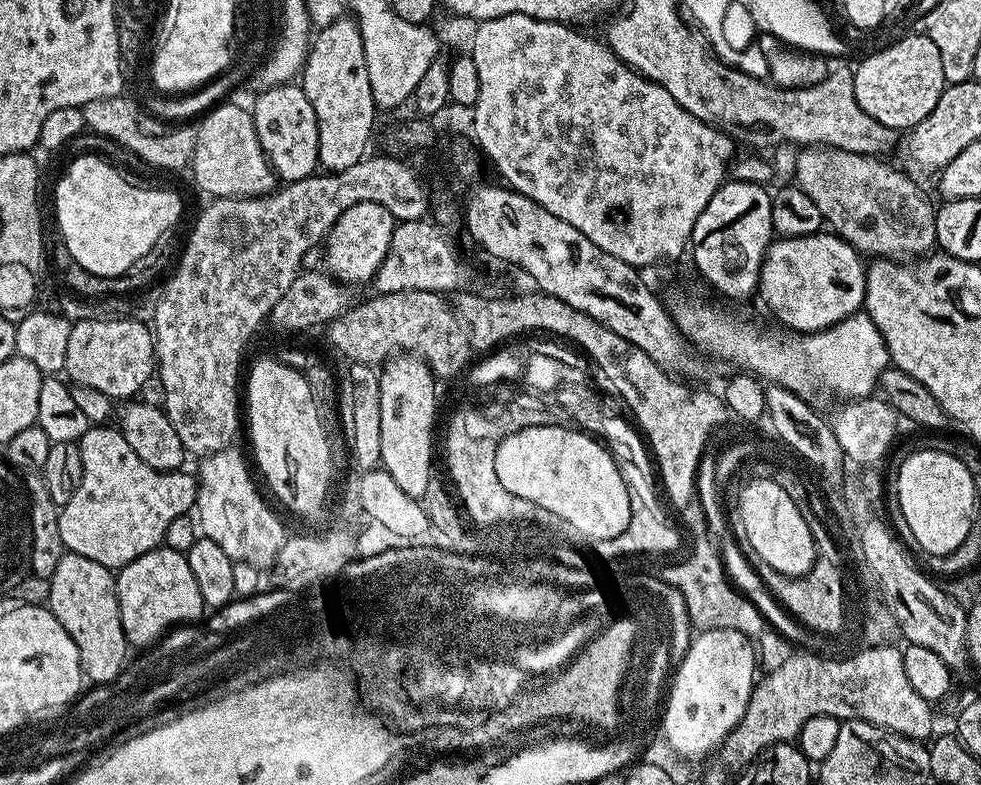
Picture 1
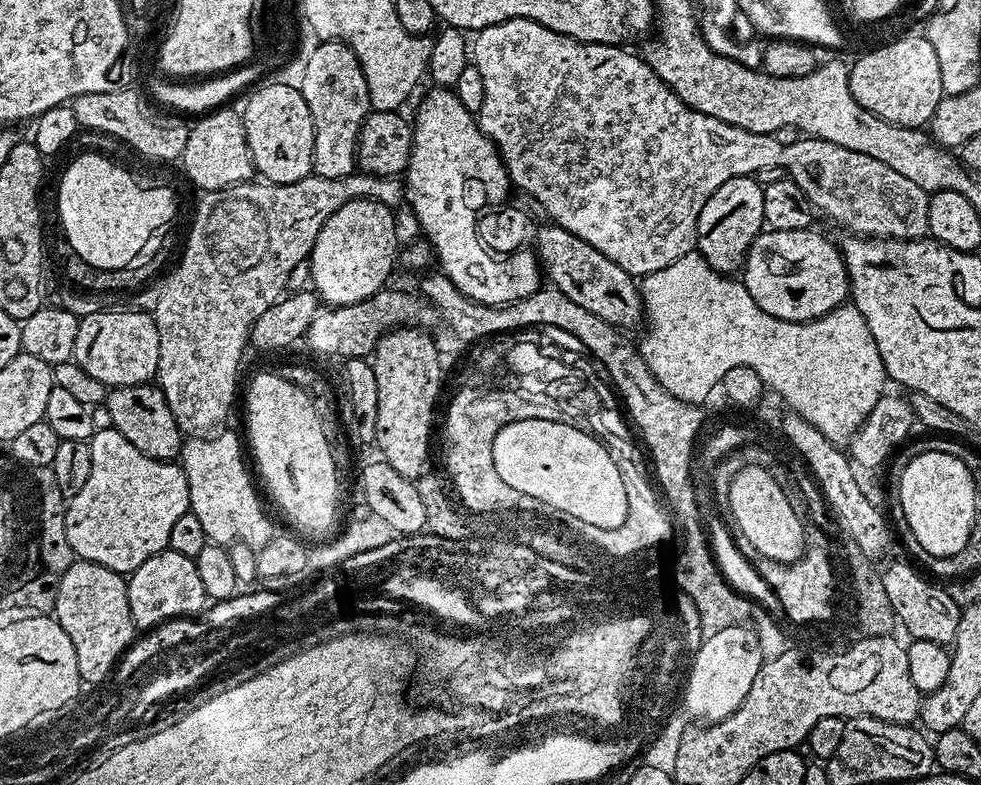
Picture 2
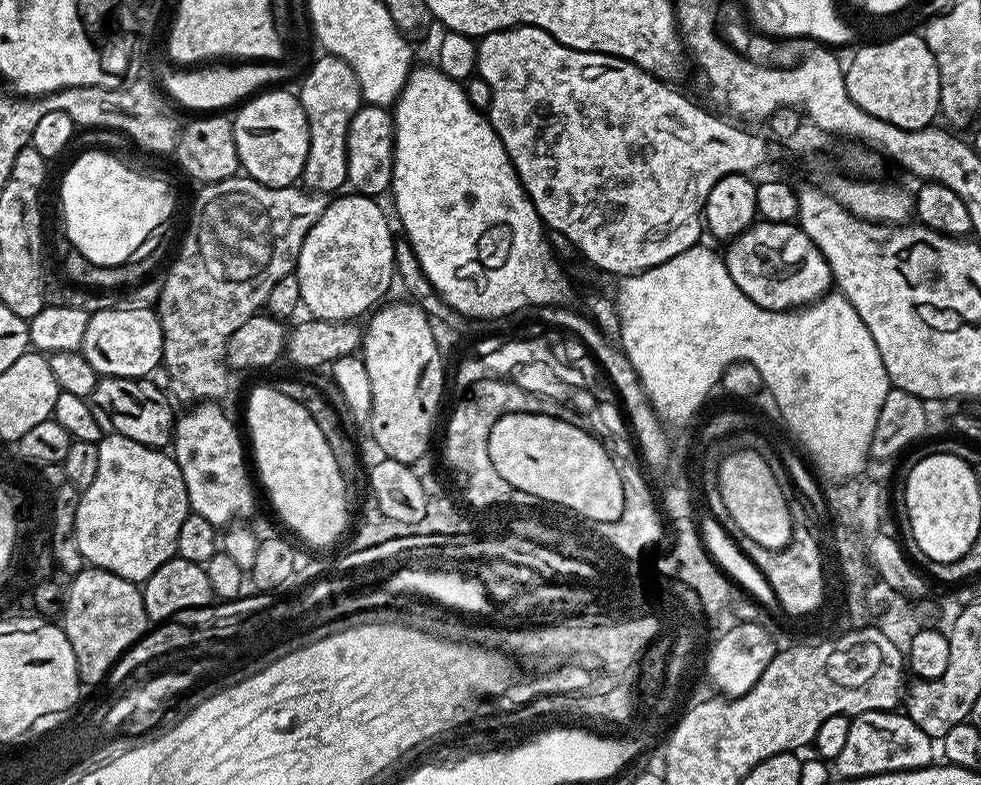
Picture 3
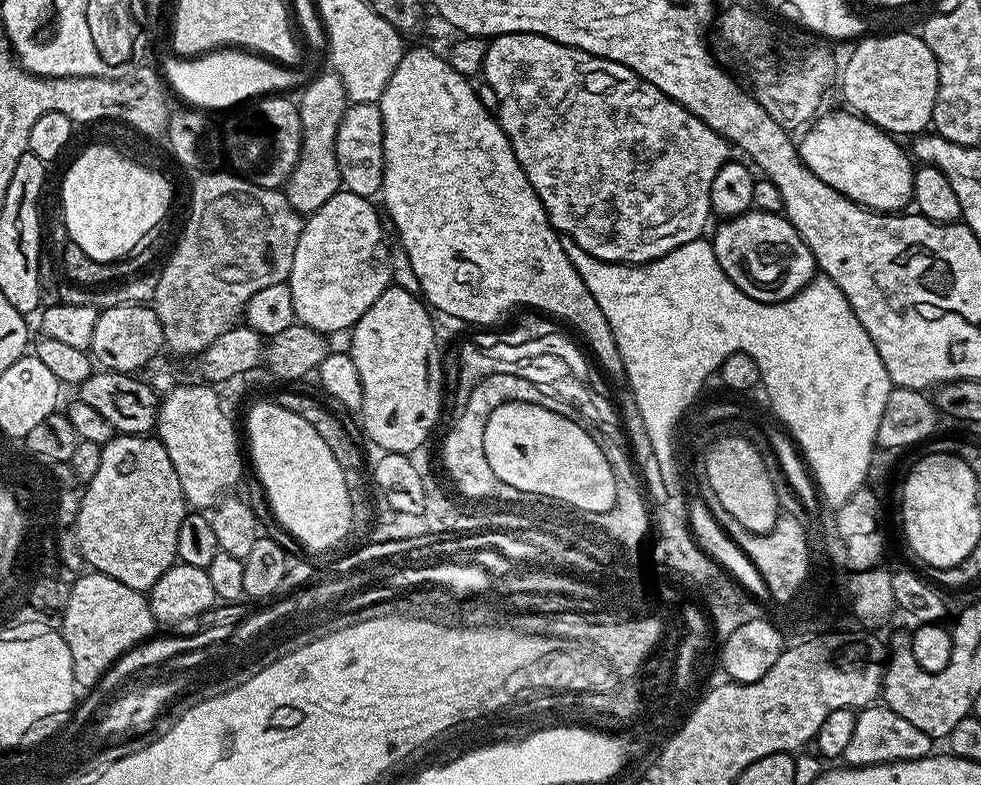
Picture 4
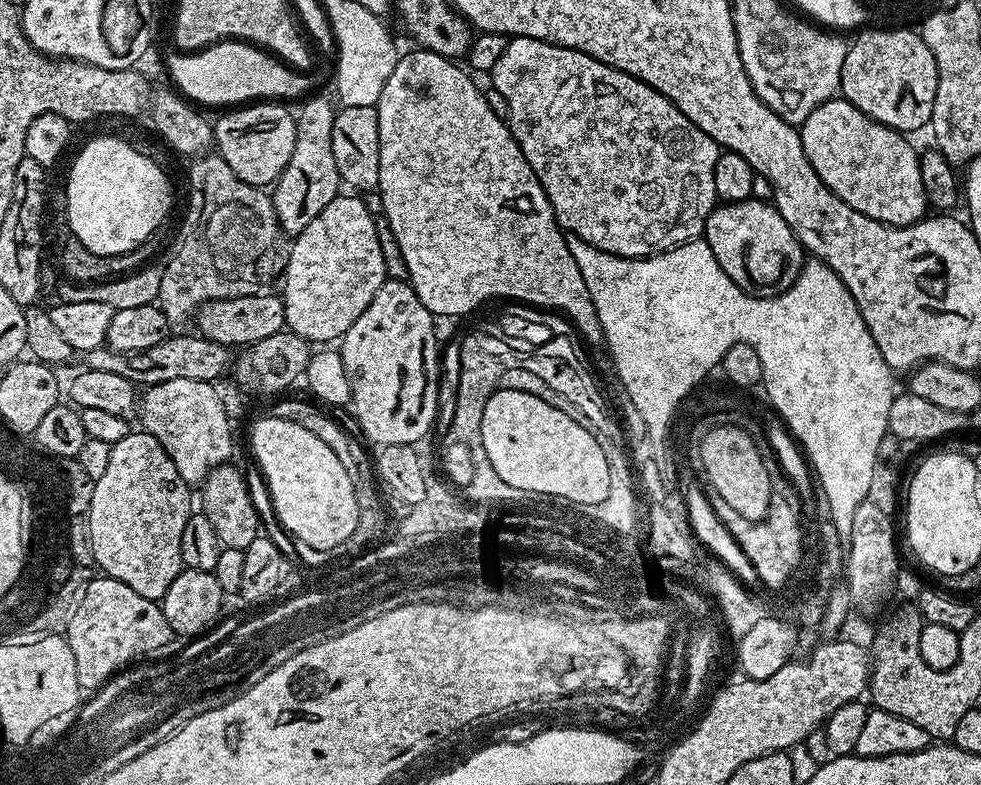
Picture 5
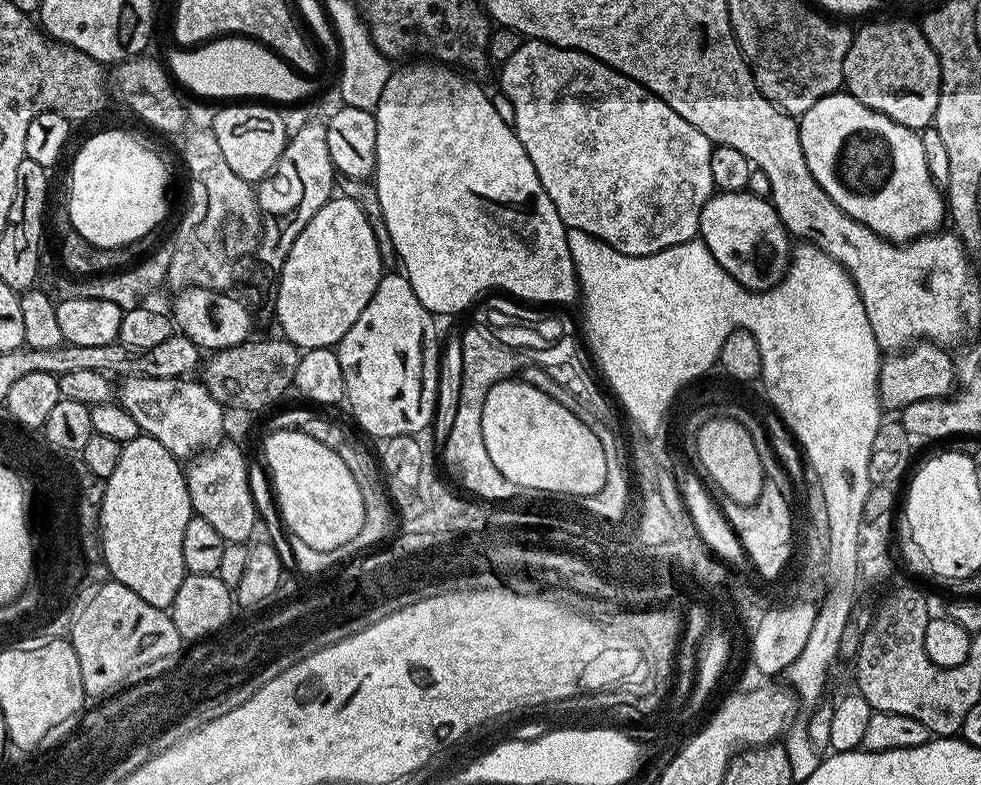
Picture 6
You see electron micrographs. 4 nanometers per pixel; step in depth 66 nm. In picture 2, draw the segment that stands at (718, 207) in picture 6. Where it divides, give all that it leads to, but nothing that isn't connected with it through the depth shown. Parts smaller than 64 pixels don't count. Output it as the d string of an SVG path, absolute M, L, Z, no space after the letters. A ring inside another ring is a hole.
M764 230L748 247L742 282L766 314L783 320L817 320L849 299L850 281L841 249L816 231Z

